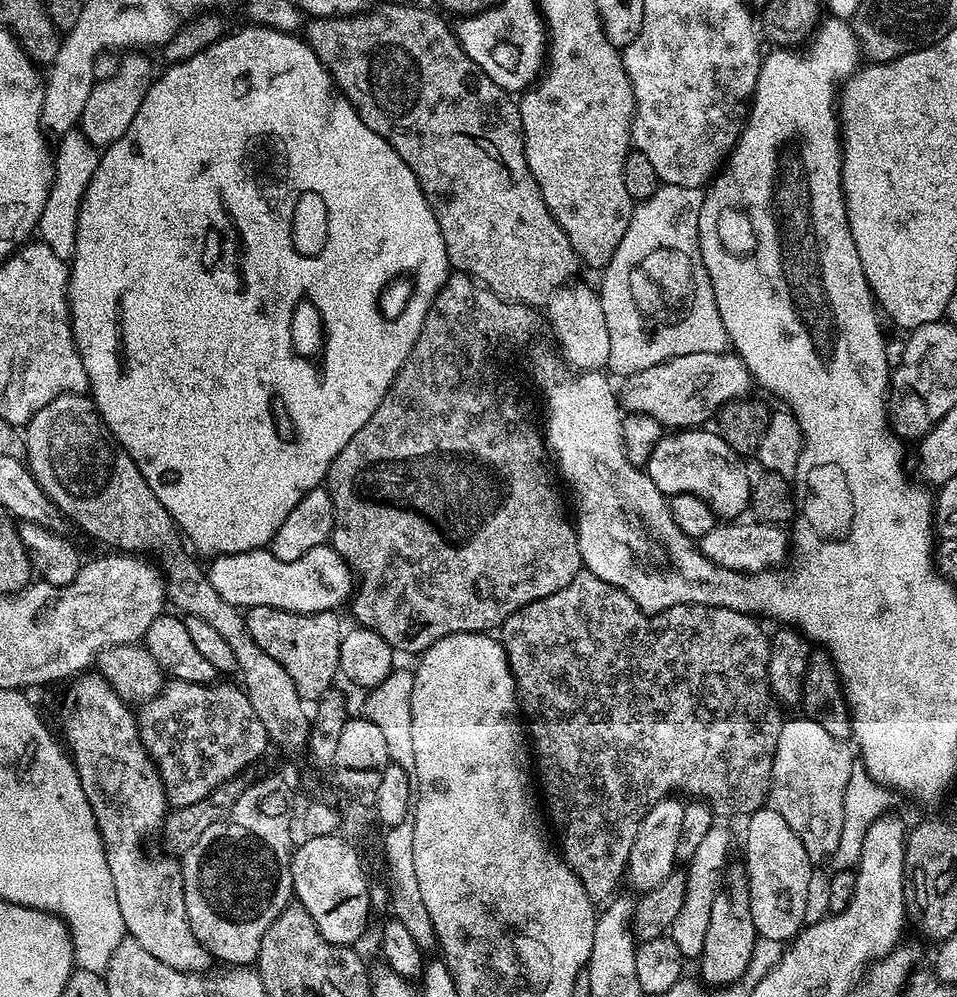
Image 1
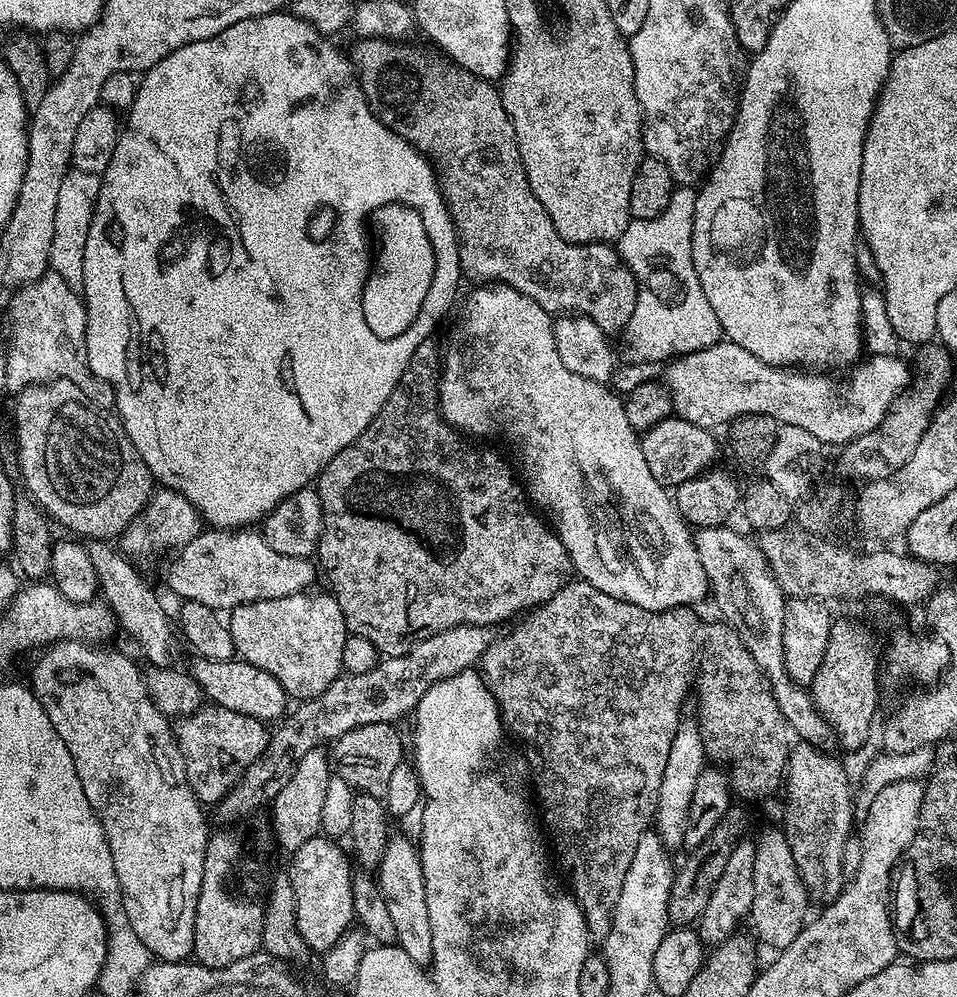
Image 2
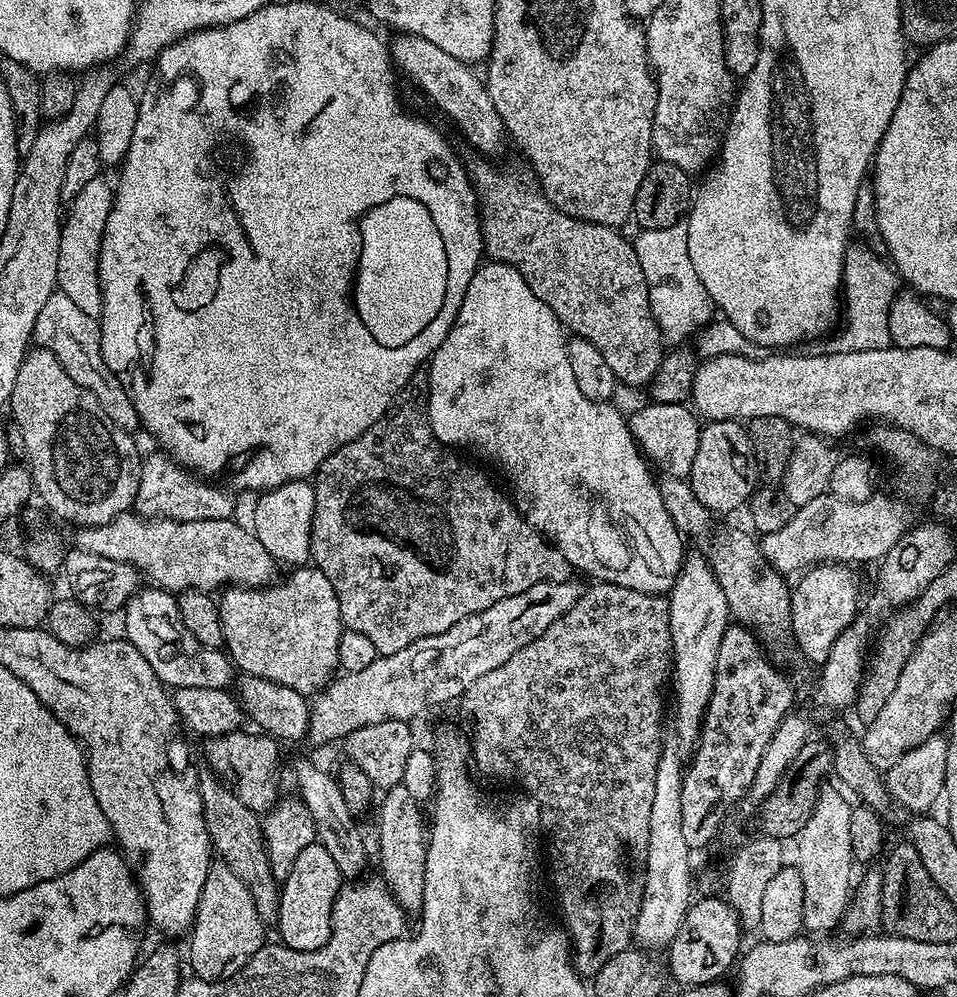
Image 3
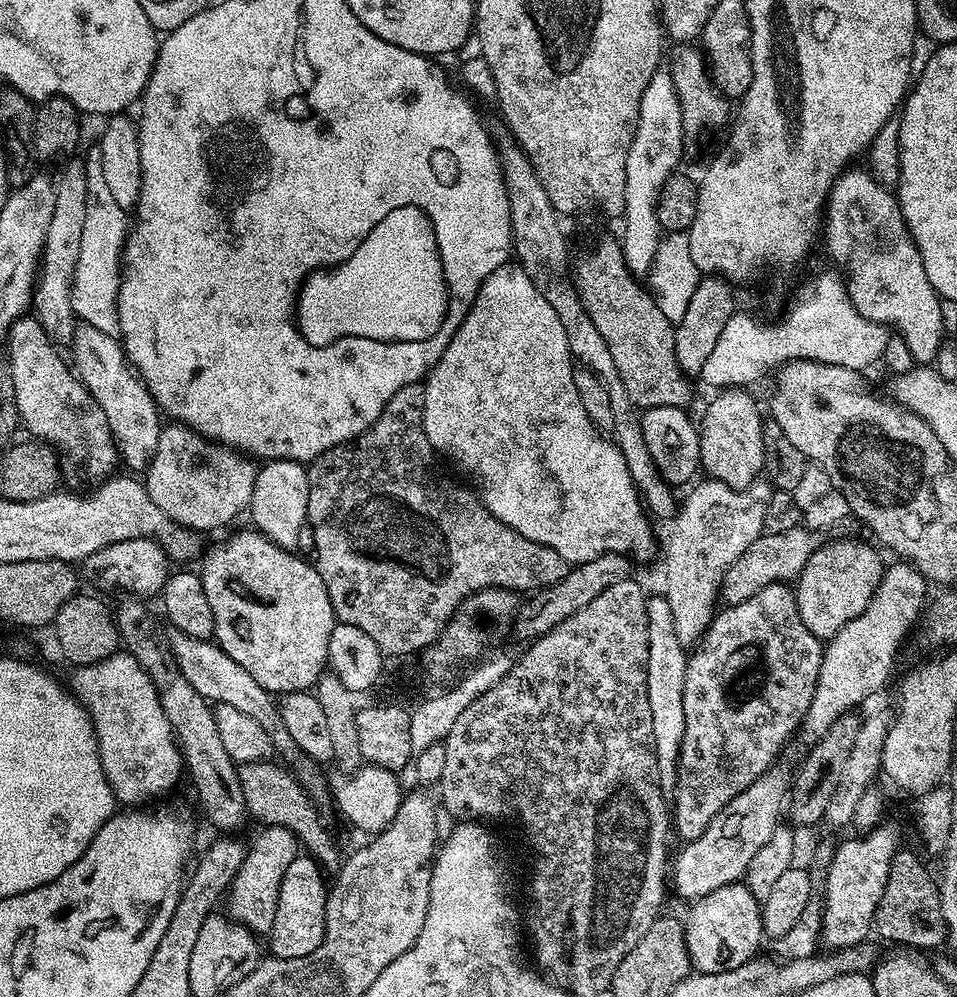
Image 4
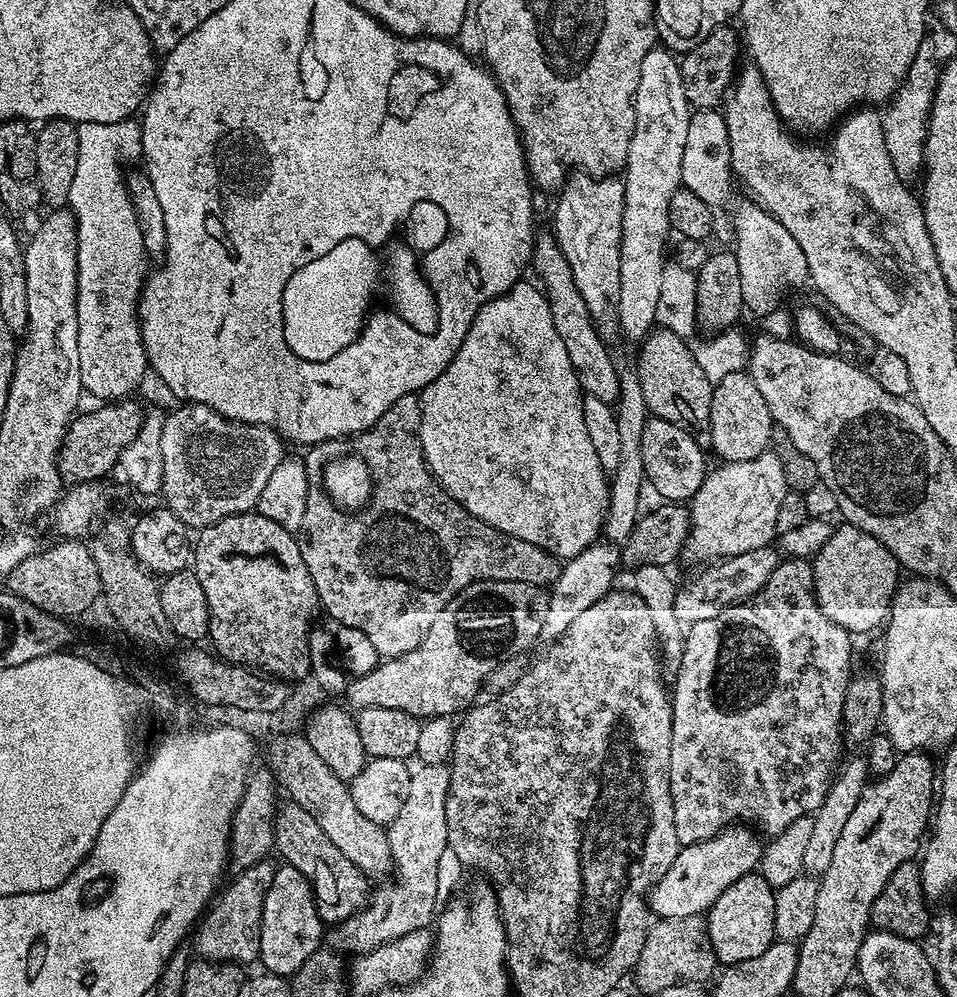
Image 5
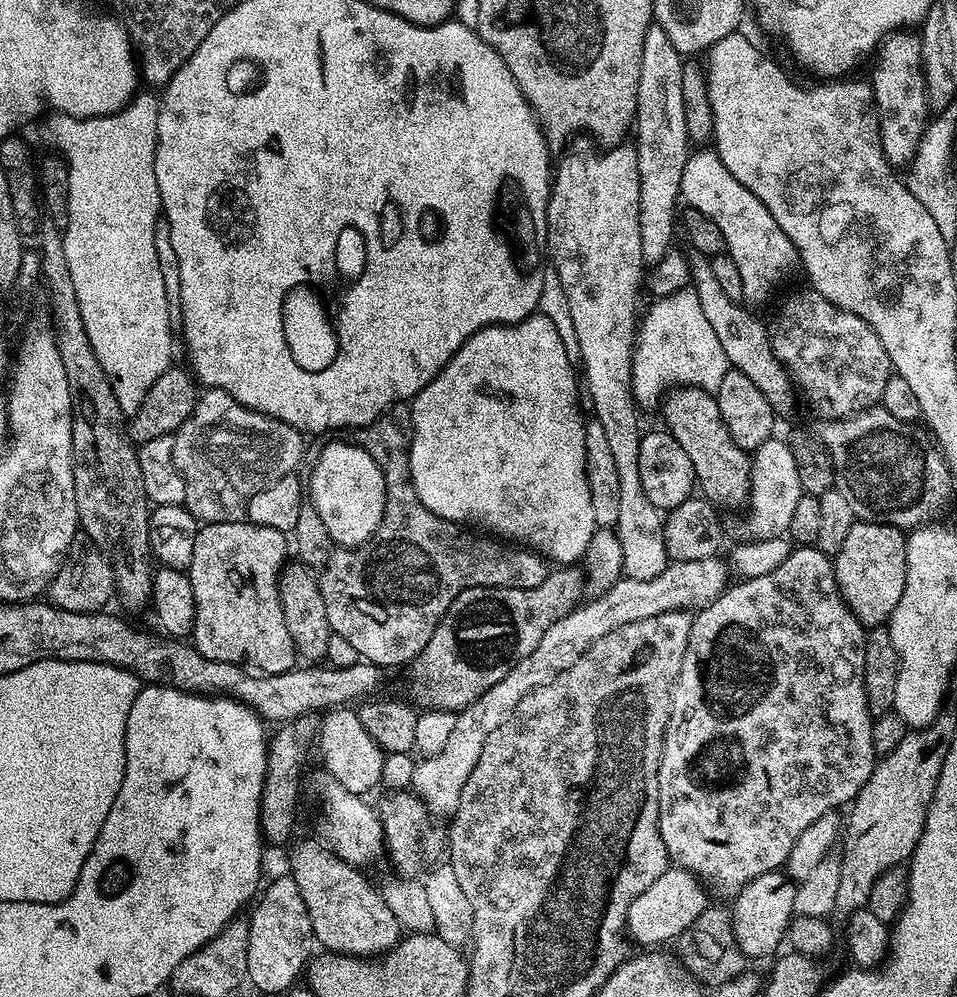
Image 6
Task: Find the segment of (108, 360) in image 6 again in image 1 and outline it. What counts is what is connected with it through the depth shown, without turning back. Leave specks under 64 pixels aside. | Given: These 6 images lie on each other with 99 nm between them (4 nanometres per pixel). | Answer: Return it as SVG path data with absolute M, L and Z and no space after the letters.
M78 130L63 133L59 137L60 145L54 148L52 162L52 185L50 194L46 198L46 206L40 215L38 225L39 239L58 258L65 262L71 261L74 254L74 238L78 230L78 210L82 206L82 198L86 194L86 186L90 186L90 178L94 176L94 170L98 170L100 152L92 147L92 143Z

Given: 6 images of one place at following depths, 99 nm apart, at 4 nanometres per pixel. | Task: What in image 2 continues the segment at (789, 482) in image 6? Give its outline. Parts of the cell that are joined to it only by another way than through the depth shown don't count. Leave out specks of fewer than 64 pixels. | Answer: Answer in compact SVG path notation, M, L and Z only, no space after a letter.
M685 719L670 746L670 758L666 758L666 774L662 778L654 817L655 831L660 833L660 841L669 850L675 850L676 847L679 849L683 845L686 818L690 814L690 802L694 798L694 785L698 783L698 774L702 774L705 767L706 745L699 723L695 719Z

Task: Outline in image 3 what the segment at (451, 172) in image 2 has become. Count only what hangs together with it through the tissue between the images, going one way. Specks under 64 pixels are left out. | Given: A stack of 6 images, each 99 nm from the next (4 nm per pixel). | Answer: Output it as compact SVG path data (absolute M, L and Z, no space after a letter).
M477 159L476 165L471 165L470 179L473 188L476 190L478 197L478 215L480 217L480 232L484 236L484 252L489 261L498 264L509 264L514 266L514 270L518 270L518 274L522 274L522 278L526 278L526 286L530 286L530 290L534 290L534 294L538 294L538 298L542 298L542 302L546 302L546 306L550 306L550 310L554 310L554 314L558 317L561 324L573 337L590 342L598 350L598 354L602 354L602 358L606 358L606 366L610 366L610 370L614 370L617 381L621 385L629 384L632 388L643 389L651 384L654 374L660 368L660 364L664 361L666 355L666 341L660 335L660 327L656 325L656 320L652 317L650 310L650 298L648 297L648 287L646 286L646 274L642 274L642 266L638 262L638 254L636 253L633 241L627 240L623 236L623 231L611 228L610 226L602 226L601 224L588 224L585 220L575 220L574 217L568 216L565 212L559 212L557 208L553 208L551 202L544 197L543 192L532 188L520 176L515 176L512 172L499 172L495 168L495 163L489 162L487 159Z

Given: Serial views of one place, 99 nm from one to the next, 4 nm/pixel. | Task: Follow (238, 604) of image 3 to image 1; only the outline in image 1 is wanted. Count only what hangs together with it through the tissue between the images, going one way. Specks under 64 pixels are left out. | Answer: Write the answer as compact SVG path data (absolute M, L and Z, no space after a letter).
M254 606L247 609L244 621L250 630L250 638L294 678L294 686L298 690L301 700L315 702L329 692L333 687L332 679L337 679L340 670L340 637L342 627L335 611L331 612L287 612L278 610L274 606Z

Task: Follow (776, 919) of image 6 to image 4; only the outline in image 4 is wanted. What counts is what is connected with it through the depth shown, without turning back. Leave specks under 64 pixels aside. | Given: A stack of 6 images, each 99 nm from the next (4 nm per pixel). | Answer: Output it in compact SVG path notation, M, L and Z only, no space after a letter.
M737 882L719 886L691 905L688 917L683 917L686 950L695 971L706 974L722 974L734 970L753 959L765 939L762 926L761 901L750 894L747 883Z

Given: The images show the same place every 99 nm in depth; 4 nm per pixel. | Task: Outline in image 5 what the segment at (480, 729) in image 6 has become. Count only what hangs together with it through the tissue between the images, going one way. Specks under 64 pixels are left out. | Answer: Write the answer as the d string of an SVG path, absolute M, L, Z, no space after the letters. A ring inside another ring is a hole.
M775 547L750 550L749 553L726 557L715 563L701 567L693 580L682 583L676 590L674 614L678 614L681 624L691 626L698 622L706 622L706 618L718 618L722 610L732 604L741 604L751 598L762 586L766 586L772 571L782 560L781 553ZM425 764L411 773L406 802L403 803L402 810L392 824L387 825L386 828L396 884L384 884L377 892L375 889L365 907L344 923L335 925L327 933L327 943L332 943L338 951L363 954L386 942L394 942L402 938L402 934L410 934L419 928L428 928L433 923L434 913L437 911L436 903L438 903L438 858L442 858L449 851L446 834L446 794L449 780L448 764Z

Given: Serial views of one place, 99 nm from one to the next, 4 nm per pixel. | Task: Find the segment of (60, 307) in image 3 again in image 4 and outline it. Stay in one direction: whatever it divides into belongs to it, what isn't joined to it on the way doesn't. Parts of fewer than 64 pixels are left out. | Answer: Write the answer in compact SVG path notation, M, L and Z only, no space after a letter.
M77 323L70 347L71 367L80 381L88 387L98 406L102 406L102 414L106 414L108 419L123 467L125 464L126 467L133 468L128 469L133 473L143 473L154 458L154 450L158 450L158 438L162 427L160 405L150 394L144 381L126 363L121 341L115 335L94 330L94 326L89 324Z

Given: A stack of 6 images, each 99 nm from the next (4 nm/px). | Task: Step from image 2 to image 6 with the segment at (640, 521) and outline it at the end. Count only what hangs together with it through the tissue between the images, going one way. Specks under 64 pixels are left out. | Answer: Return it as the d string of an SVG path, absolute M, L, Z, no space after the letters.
M539 314L527 316L525 320L519 320L517 324L489 324L487 328L475 332L467 342L453 354L448 365L415 396L410 404L412 409L412 445L408 451L410 454L410 474L412 475L412 485L416 491L416 497L420 499L422 504L438 518L451 520L452 523L457 526L463 526L463 524L468 524L473 520L474 523L481 524L484 528L489 528L489 530L484 530L495 534L497 537L503 538L505 541L519 542L521 545L527 546L531 551L547 558L549 561L555 562L555 560L557 560L555 562L557 565L572 566L577 562L583 561L584 553L588 551L588 547L592 541L592 533L597 531L598 525L594 518L594 506L590 506L590 486L586 478L586 450L584 449L584 425L586 423L586 416L580 413L580 396L582 400L582 392L581 389L580 392L576 389L576 376L578 380L578 372L577 369L576 372L572 369L572 360L573 357L566 350L562 338L558 334L558 330L554 330L554 322L550 322L550 318Z

